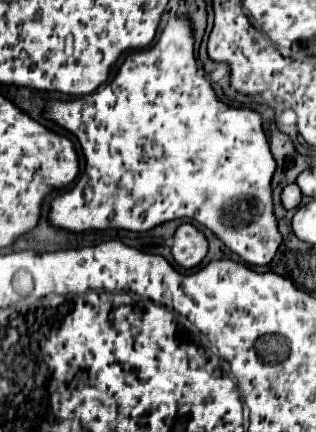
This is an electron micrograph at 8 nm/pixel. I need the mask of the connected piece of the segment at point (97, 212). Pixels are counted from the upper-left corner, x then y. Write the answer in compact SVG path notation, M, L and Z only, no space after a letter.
M175 16L175 18L169 18L159 40L155 42L155 46L151 48L145 48L145 50L139 50L139 52L133 52L129 54L123 64L117 68L117 74L111 82L99 86L99 90L87 94L87 96L81 96L79 100L69 100L69 102L63 102L63 100L47 100L43 104L43 116L51 122L55 122L57 126L65 128L67 132L71 132L79 144L81 144L81 150L83 150L83 156L85 156L85 170L83 174L77 178L77 184L55 196L51 200L51 208L49 208L49 224L53 228L61 228L61 230L67 230L67 232L85 232L85 230L109 230L109 228L115 228L115 230L131 230L131 232L147 232L155 226L161 226L169 220L175 220L175 218L191 218L199 224L203 224L207 230L211 230L231 252L235 252L243 262L247 264L253 264L253 266L261 266L261 264L269 264L281 244L281 232L277 228L277 218L275 218L275 212L273 212L273 190L271 190L271 178L273 178L273 172L277 168L277 162L273 160L273 154L269 150L269 142L267 142L267 136L265 136L265 130L263 130L263 118L259 112L255 110L249 110L249 108L233 108L229 104L225 104L213 90L211 82L197 70L197 62L195 62L195 54L193 54L193 46L195 46L195 38L193 38L193 26L191 26L191 20L189 18L183 18L183 16Z

